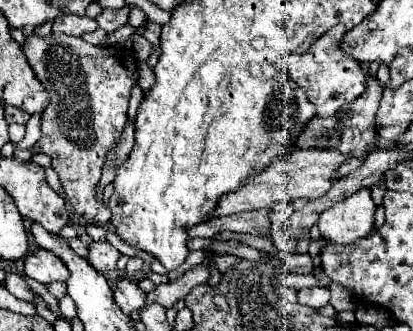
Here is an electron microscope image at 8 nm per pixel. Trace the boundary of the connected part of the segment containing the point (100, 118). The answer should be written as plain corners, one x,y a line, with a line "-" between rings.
31,33
23,43
23,53
43,83
51,101
41,115
41,139
37,147
51,157
51,167
59,175
67,203
89,223
105,225
111,219
105,203
97,201
97,183
107,151
121,139
127,123
129,91
137,83
137,63
123,47
97,47
81,37
51,33
39,37

